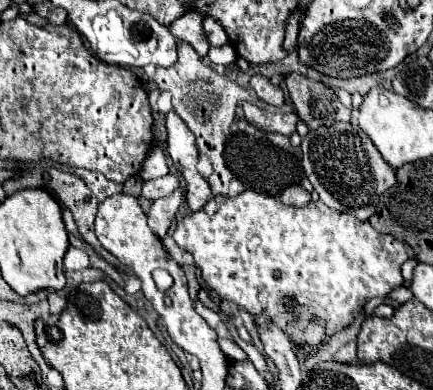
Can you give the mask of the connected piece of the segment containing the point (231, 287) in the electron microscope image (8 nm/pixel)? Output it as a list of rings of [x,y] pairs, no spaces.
[[[243,191],[241,195],[237,195],[233,199],[227,199],[227,197],[209,199],[209,203],[201,211],[191,213],[191,215],[187,215],[187,217],[177,221],[177,229],[173,233],[173,239],[181,249],[193,253],[195,265],[201,269],[203,281],[211,289],[215,289],[219,297],[235,301],[239,307],[249,311],[259,325],[265,325],[267,321],[273,321],[275,325],[279,325],[287,333],[291,343],[295,343],[297,347],[307,347],[307,345],[317,345],[317,343],[327,345],[333,333],[341,331],[343,327],[347,327],[357,317],[357,313],[363,309],[365,301],[369,301],[371,297],[387,297],[391,289],[399,287],[401,285],[401,265],[407,259],[413,259],[413,251],[411,251],[411,247],[407,243],[397,241],[391,235],[383,235],[383,233],[375,231],[369,225],[369,221],[359,221],[357,217],[351,217],[351,213],[339,213],[335,209],[329,209],[321,201],[317,201],[317,203],[311,201],[305,207],[289,207],[289,205],[283,205],[279,199],[275,199],[271,195],[257,193],[257,191]]]

